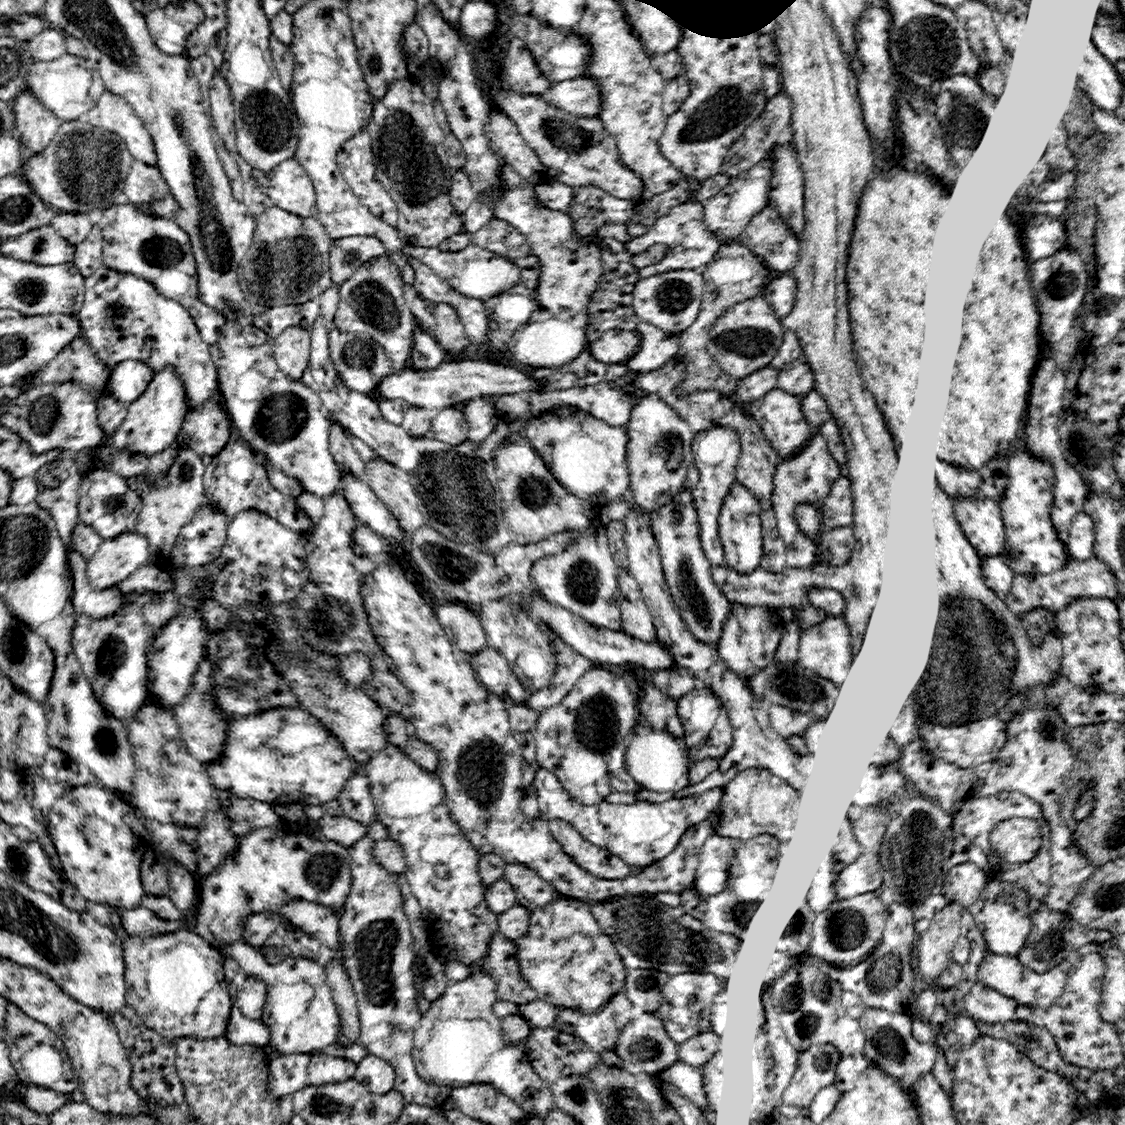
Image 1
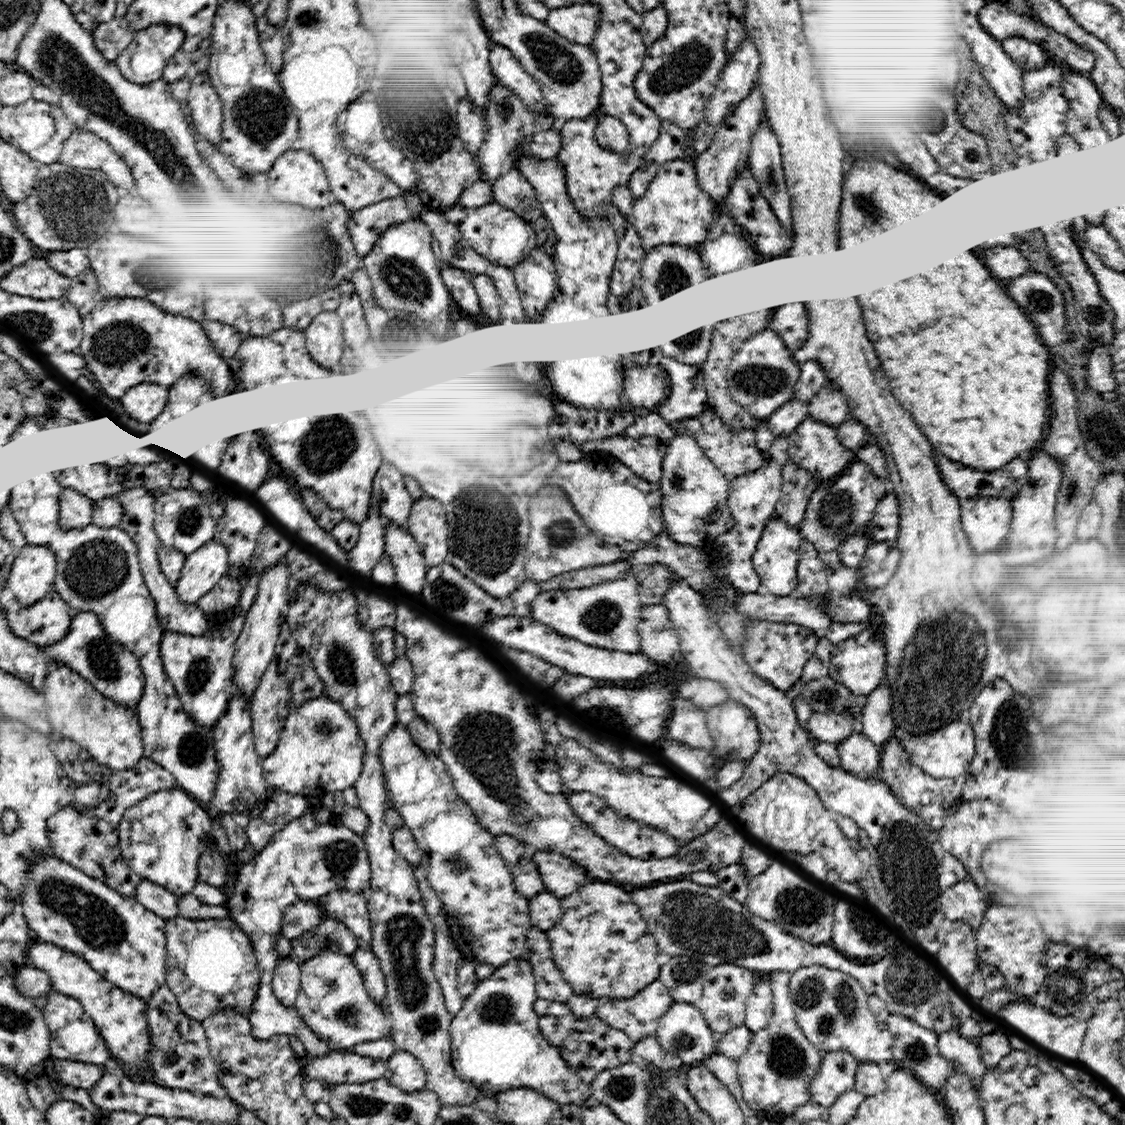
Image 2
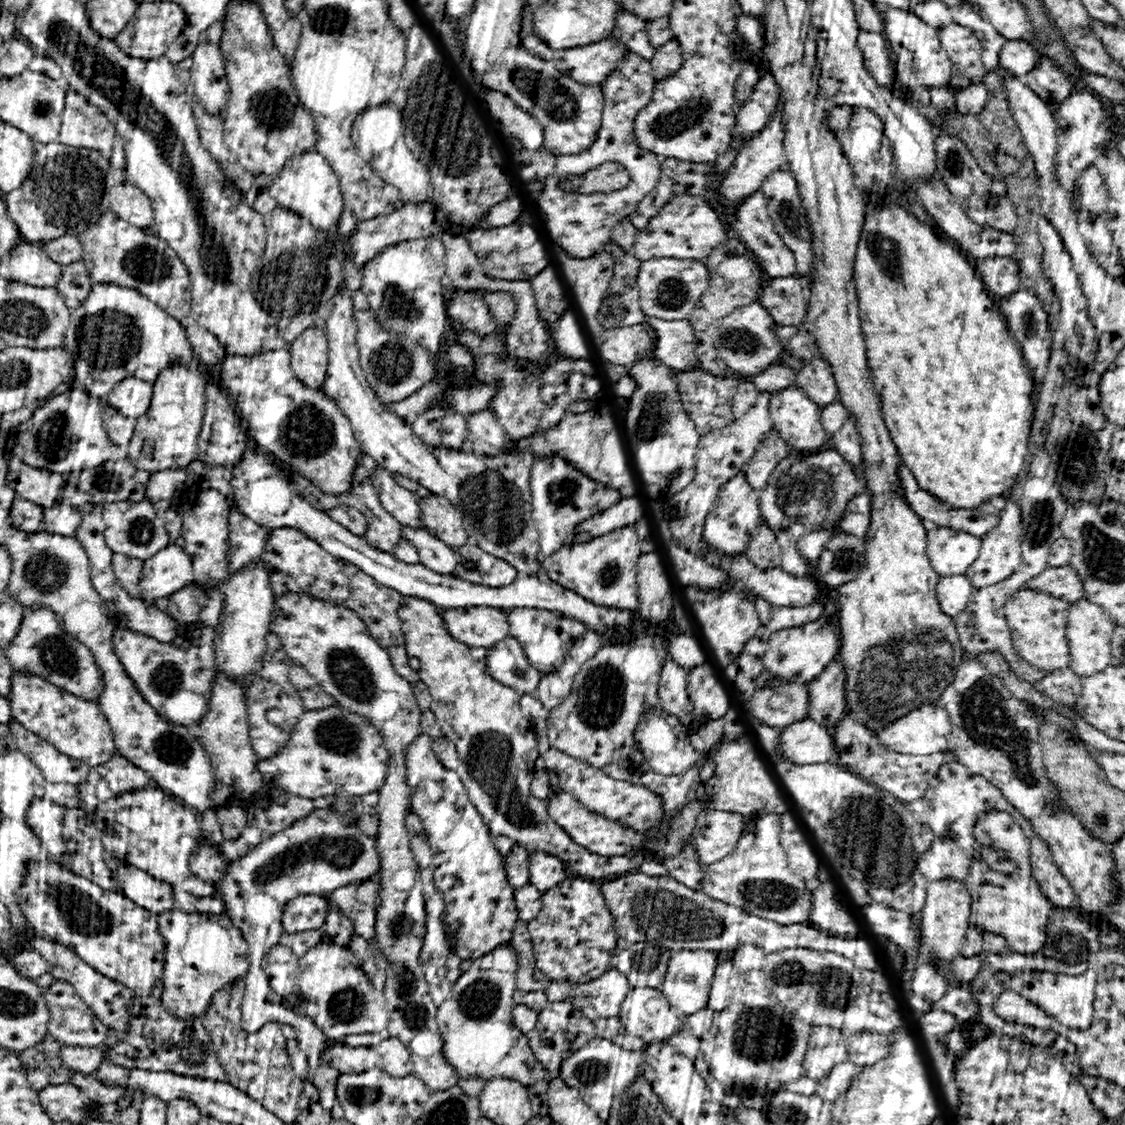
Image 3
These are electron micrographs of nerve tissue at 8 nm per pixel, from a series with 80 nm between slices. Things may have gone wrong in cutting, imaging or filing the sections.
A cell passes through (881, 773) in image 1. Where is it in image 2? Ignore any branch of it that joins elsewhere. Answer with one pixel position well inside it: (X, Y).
(909, 869)

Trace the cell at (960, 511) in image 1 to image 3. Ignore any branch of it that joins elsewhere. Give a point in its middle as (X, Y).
(953, 552)

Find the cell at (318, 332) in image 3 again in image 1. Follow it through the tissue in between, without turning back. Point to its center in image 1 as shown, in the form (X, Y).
(292, 350)

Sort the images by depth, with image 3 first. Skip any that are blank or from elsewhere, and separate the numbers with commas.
3, 2, 1

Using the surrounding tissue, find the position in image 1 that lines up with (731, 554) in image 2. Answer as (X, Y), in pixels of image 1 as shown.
(690, 513)

